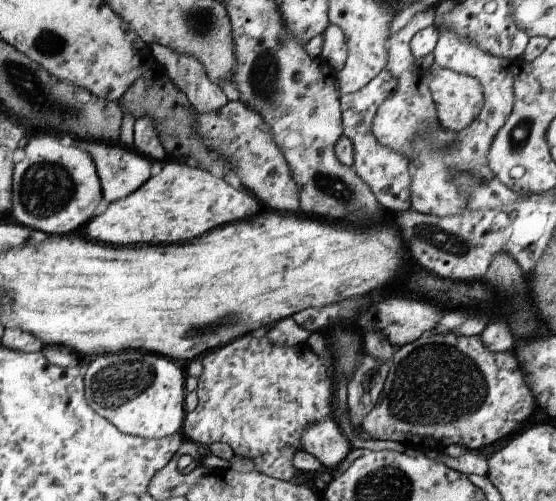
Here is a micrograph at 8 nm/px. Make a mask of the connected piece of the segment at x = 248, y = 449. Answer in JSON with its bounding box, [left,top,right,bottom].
[182,334,335,481]

